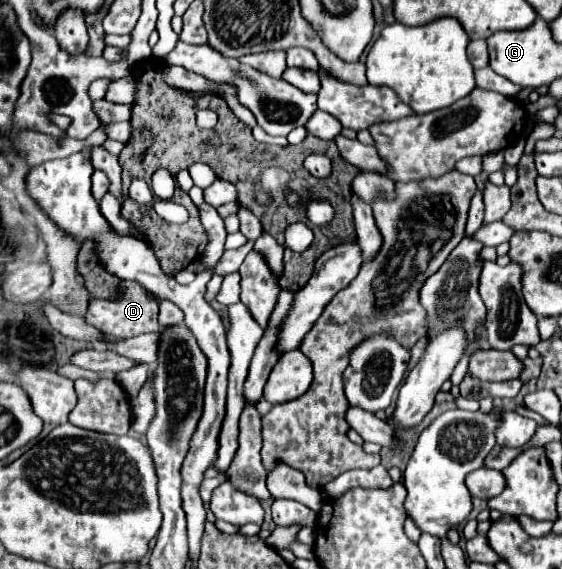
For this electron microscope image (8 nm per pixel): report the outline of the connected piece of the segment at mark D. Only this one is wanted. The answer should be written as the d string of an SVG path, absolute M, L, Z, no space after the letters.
M121 282L119 296L115 300L91 298L85 320L105 334L119 336L119 338L131 338L131 336L139 336L147 332L157 332L159 330L157 314L159 314L159 302L149 290L145 290L139 282Z

